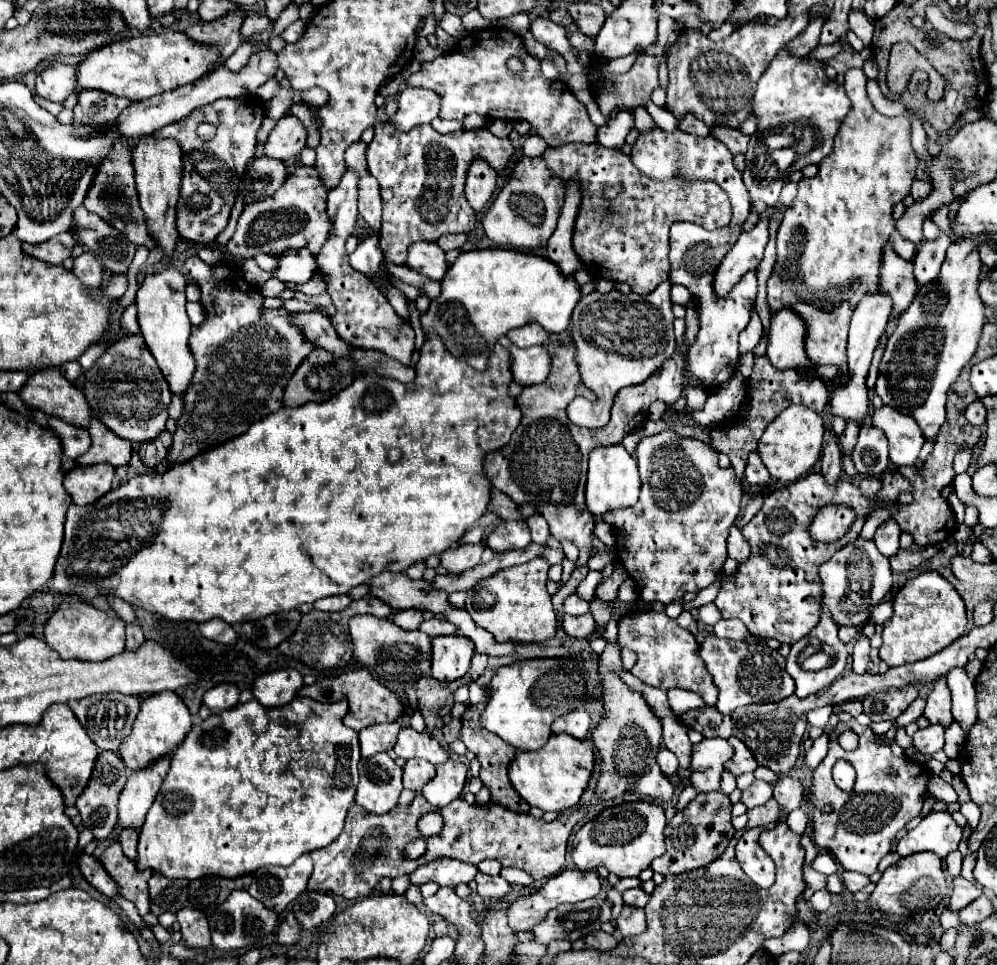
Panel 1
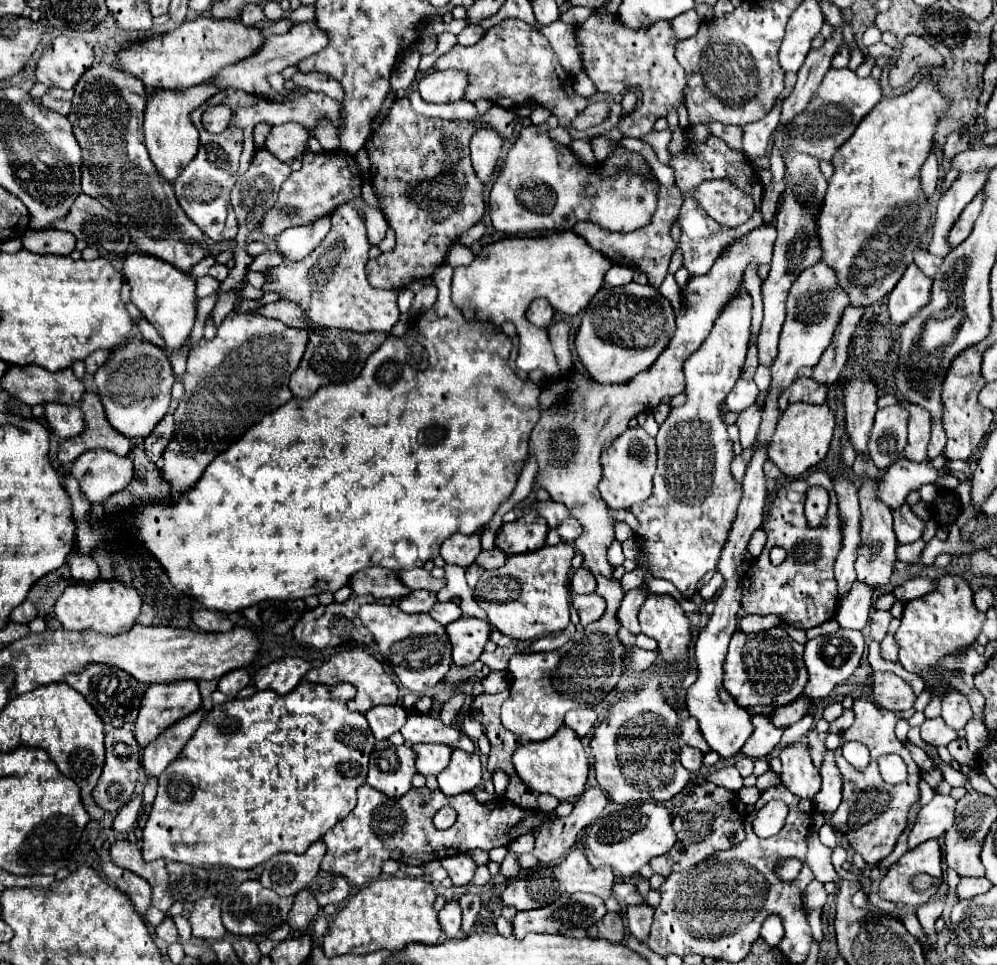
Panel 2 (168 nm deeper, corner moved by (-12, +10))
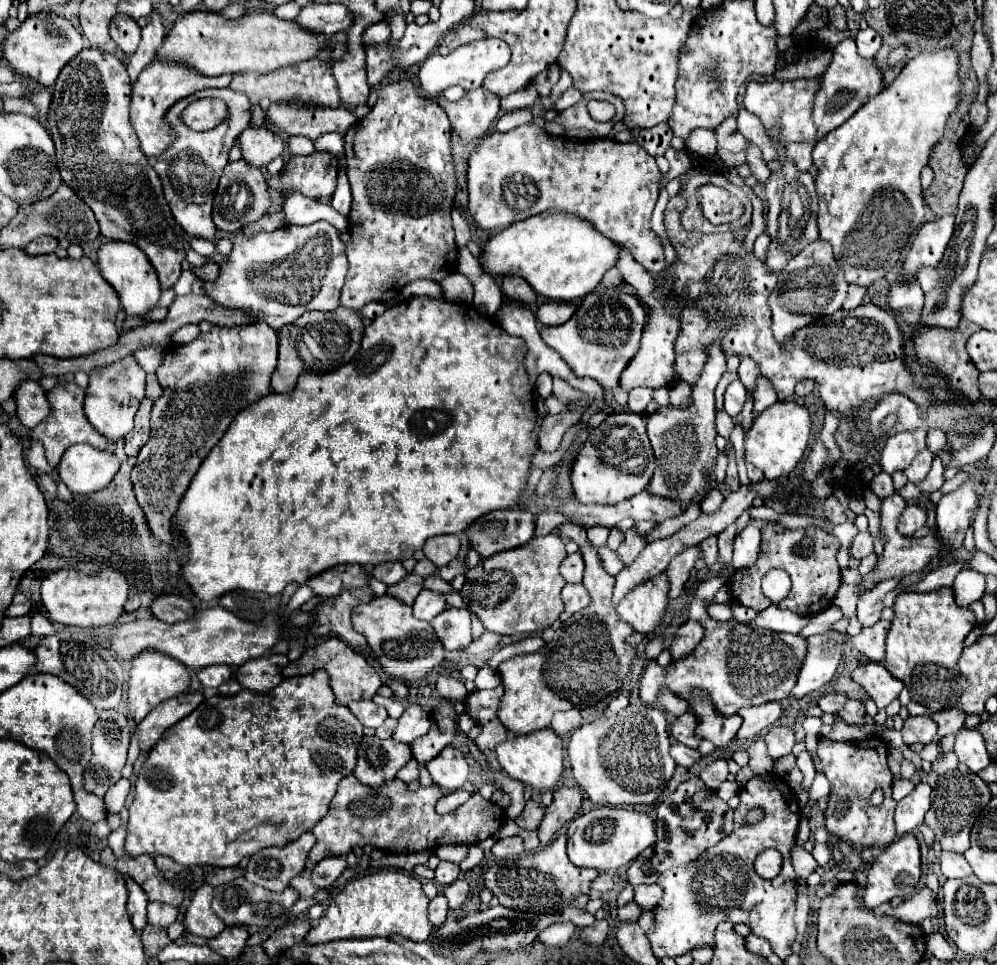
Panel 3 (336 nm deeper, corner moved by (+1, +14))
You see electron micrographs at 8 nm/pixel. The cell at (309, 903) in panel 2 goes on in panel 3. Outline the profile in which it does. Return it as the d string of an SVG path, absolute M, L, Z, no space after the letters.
M305 869L303 873L299 873L299 875L297 875L289 885L299 893L299 899L313 897L313 893L317 891L317 887L313 887L313 885L309 883L309 869Z

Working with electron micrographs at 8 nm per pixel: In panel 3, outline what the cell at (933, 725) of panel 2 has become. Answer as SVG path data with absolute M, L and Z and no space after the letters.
M909 717L903 725L903 741L913 743L931 743L937 737L937 725L931 717Z

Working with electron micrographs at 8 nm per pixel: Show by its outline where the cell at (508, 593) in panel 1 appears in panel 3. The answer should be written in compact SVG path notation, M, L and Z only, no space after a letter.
M555 533L533 537L533 541L521 549L481 559L467 571L461 597L465 605L477 613L487 631L499 635L541 633L553 625L563 611L559 593L565 587L565 579L559 575L559 565L565 557L565 543Z

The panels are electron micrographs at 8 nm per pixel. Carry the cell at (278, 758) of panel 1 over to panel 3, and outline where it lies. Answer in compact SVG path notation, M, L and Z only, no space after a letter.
M317 669L309 675L301 677L289 677L273 689L273 693L255 693L241 689L233 697L221 697L215 695L211 699L205 699L191 715L169 727L163 737L157 741L149 757L145 759L137 783L135 783L135 799L129 807L129 825L127 825L127 841L125 841L125 853L127 855L165 855L181 865L217 865L217 867L235 867L243 857L251 857L259 849L265 847L285 847L287 843L295 841L299 835L313 829L313 825L323 819L329 811L331 799L337 793L337 785L343 777L353 773L355 759L357 759L357 747L363 737L363 725L357 721L357 717L345 707L335 701L335 695L331 691L331 679L323 669Z

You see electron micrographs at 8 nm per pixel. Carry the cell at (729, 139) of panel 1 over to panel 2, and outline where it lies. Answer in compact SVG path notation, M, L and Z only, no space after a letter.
M776 105L764 119L744 127L742 145L744 145L746 157L756 159L768 153L768 141L770 141L770 135L776 131L778 121L780 121L780 105Z

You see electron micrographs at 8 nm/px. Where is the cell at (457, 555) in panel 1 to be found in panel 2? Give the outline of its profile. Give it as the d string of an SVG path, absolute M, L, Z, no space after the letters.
M476 533L474 535L452 535L440 547L442 559L446 563L460 565L460 567L470 567L480 551L482 551L480 537Z

